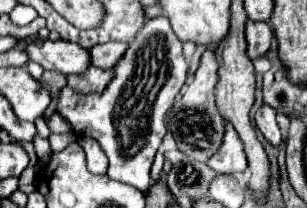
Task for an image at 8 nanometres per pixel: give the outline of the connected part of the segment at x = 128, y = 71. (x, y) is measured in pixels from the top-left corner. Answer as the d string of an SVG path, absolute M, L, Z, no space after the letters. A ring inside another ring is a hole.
M158 16L158 18L152 18L150 22L146 22L140 28L140 32L130 40L128 50L118 60L118 64L112 68L112 80L108 82L104 92L80 94L80 92L74 92L72 88L64 86L60 92L58 114L62 114L70 122L70 126L74 128L76 134L90 136L90 138L98 140L98 144L102 146L104 154L110 160L108 176L112 180L130 184L144 192L150 184L150 166L154 162L154 154L166 134L166 124L164 124L166 112L174 104L174 98L180 92L180 88L184 86L186 72L188 72L188 66L182 56L182 42L172 32L168 18Z

